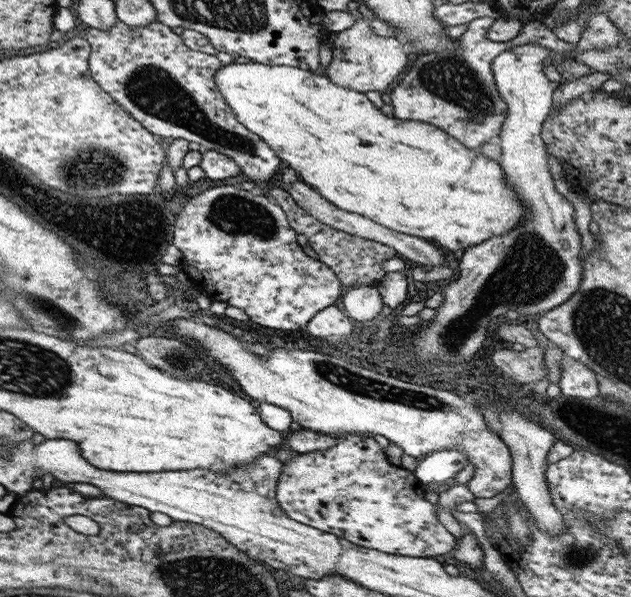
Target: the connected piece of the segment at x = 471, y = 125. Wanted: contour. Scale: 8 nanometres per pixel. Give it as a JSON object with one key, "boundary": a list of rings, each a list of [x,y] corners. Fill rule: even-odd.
{"boundary":[[[487,17],[476,18],[466,24],[466,31],[456,39],[454,50],[440,50],[430,54],[420,54],[416,57],[410,70],[390,90],[390,101],[394,108],[394,116],[402,120],[418,120],[426,124],[440,124],[446,134],[454,136],[458,142],[466,144],[468,148],[476,148],[484,142],[495,141],[500,131],[500,125],[506,117],[506,106],[498,95],[493,80],[490,63],[498,53],[526,43],[536,42],[540,47],[560,53],[568,46],[563,40],[556,38],[552,30],[540,21],[528,22],[514,38],[507,41],[491,41],[486,38],[486,32],[491,28],[493,20]],[[420,104],[430,108],[420,110]]]}

